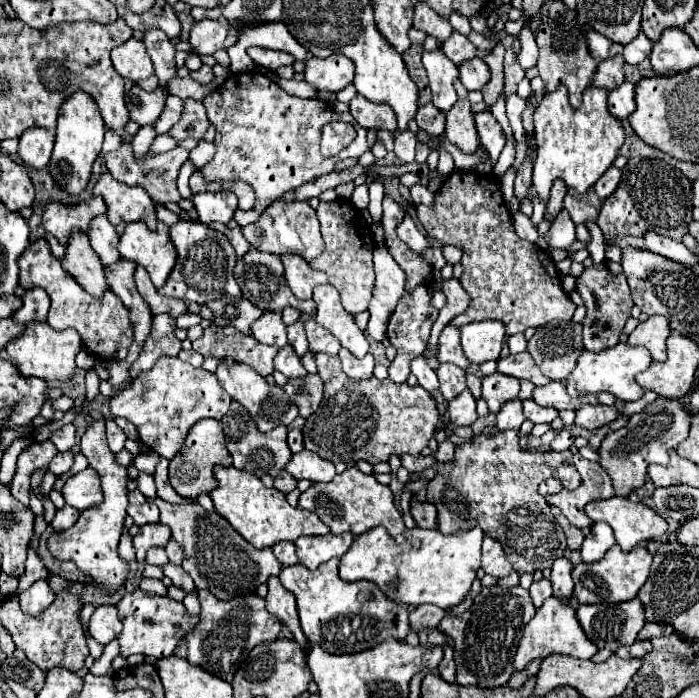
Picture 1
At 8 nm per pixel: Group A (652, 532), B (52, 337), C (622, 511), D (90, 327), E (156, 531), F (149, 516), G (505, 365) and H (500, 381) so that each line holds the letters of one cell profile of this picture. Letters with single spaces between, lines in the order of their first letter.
A C
B
D
E
F
G
H

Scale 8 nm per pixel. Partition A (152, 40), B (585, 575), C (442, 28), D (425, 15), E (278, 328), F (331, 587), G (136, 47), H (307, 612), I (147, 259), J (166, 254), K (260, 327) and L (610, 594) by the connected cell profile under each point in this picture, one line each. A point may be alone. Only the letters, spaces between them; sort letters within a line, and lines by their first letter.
A
B L
C D
E K
F H
G
I J

